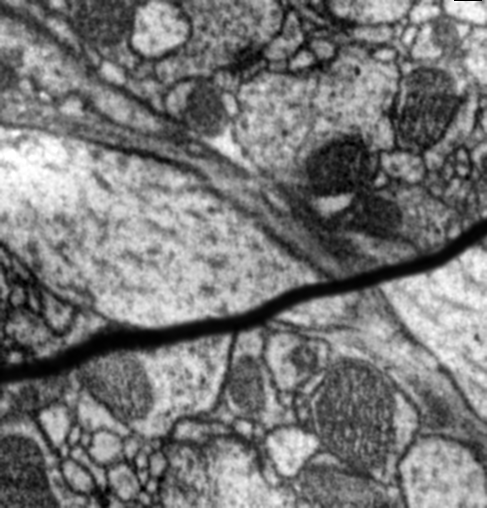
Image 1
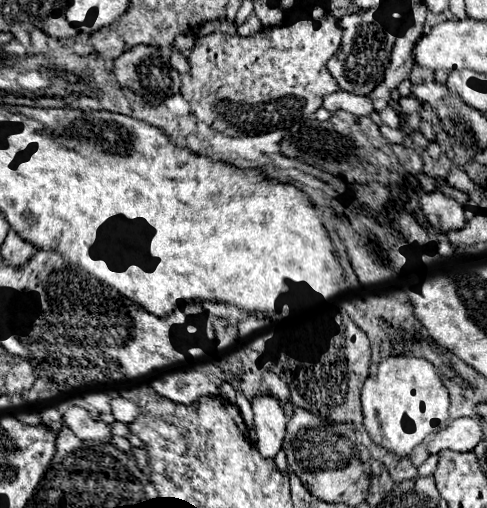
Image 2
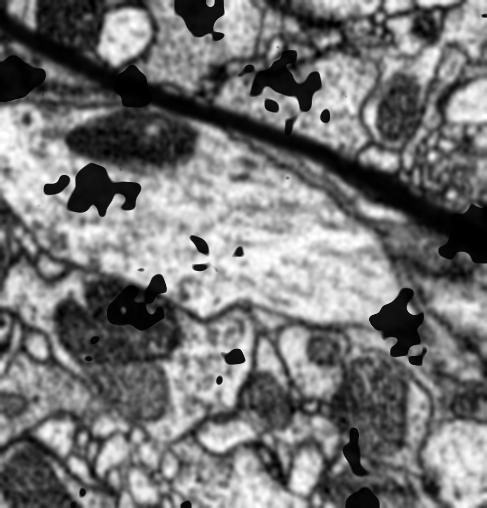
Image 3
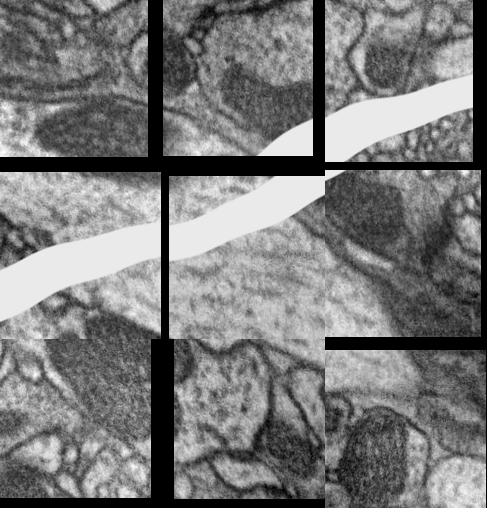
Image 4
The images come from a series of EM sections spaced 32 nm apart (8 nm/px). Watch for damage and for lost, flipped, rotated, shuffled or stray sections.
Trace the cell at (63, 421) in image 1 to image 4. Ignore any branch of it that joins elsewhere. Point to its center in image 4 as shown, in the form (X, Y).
(44, 452)

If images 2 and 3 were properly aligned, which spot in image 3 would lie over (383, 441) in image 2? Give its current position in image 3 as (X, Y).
(437, 499)

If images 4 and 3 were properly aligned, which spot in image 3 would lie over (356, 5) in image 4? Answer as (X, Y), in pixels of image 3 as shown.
(371, 56)

